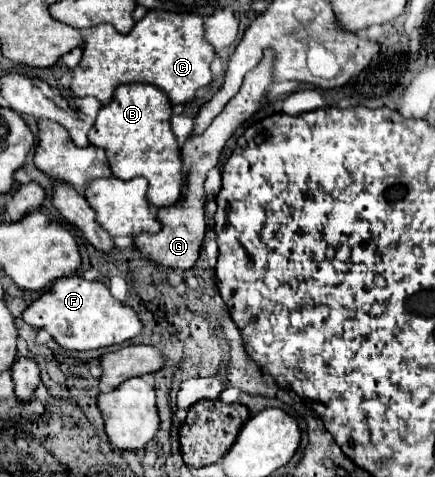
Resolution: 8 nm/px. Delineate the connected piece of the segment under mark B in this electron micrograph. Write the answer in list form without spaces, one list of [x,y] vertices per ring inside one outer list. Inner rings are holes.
[[[151,84],[119,86],[113,100],[101,106],[95,126],[89,130],[89,142],[107,152],[107,160],[115,178],[133,180],[143,176],[149,182],[147,198],[151,206],[169,206],[181,198],[183,174],[181,154],[175,134],[171,132],[171,104],[165,92]]]

